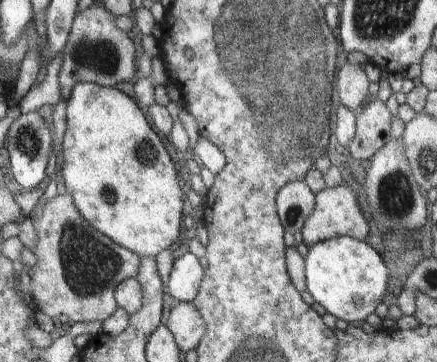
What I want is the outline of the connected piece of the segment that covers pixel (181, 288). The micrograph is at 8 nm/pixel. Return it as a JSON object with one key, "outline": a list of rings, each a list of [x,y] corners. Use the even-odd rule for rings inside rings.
{"outline":[[[184,254],[175,260],[172,266],[168,293],[182,303],[193,303],[202,280],[203,268],[199,264],[199,259],[194,254]]]}

